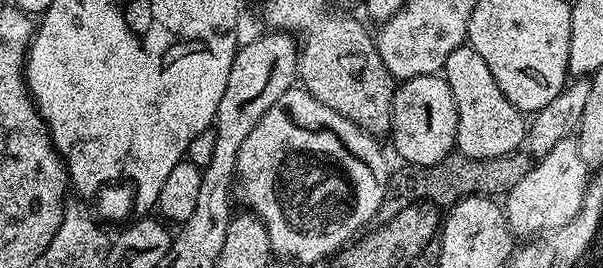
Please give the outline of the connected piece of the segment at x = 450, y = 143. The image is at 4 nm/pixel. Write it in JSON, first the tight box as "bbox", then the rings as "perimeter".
{"bbox":[389,73,457,167],"perimeter":[[[430,73],[402,82],[396,88],[391,104],[389,140],[395,144],[401,160],[408,161],[411,167],[432,165],[453,152],[456,139],[457,103],[446,77]]]}

